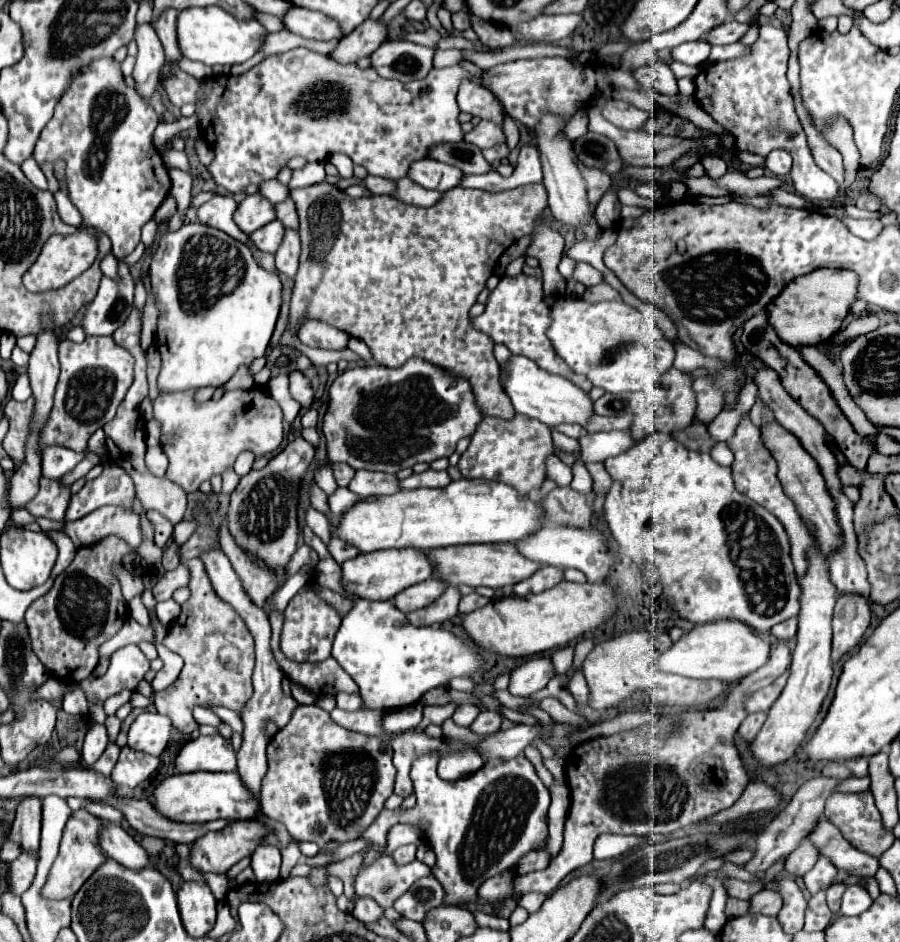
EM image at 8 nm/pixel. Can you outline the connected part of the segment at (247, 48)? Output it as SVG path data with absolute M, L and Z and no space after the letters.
M189 7L177 15L177 43L181 55L205 65L235 65L251 59L267 31L259 21L237 21L221 7Z

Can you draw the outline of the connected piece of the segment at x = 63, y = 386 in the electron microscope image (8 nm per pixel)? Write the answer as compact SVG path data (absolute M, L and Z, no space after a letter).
M85 337L83 343L73 343L69 339L63 339L59 343L59 363L61 363L61 377L57 383L51 417L45 425L45 431L41 433L41 449L43 445L61 445L73 451L83 451L87 447L89 437L115 417L117 407L121 405L127 389L131 387L133 357L125 349L117 347L113 337Z

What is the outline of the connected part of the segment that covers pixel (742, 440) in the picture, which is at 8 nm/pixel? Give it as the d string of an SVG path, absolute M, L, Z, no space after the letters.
M743 413L739 425L737 425L737 431L731 439L727 439L727 445L729 449L733 451L735 455L735 463L733 463L733 479L735 479L735 487L739 493L747 495L749 499L753 499L755 503L763 505L765 509L769 509L769 513L773 513L781 525L785 527L787 531L787 537L791 541L791 561L795 565L795 573L797 573L797 579L801 579L805 573L807 573L807 549L813 545L813 537L809 535L809 531L805 529L793 501L783 493L783 487L777 479L777 463L775 459L771 457L771 453L765 449L765 445L761 443L761 435L759 435L759 429L751 423L749 419L749 413Z

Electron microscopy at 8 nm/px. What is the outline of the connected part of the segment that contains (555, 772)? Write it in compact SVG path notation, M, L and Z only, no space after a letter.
M553 757L553 759L543 759L545 767L553 775L553 785L551 785L551 807L549 807L549 841L545 851L553 859L563 845L563 823L569 811L569 787L565 781L565 771L563 771L563 759Z

